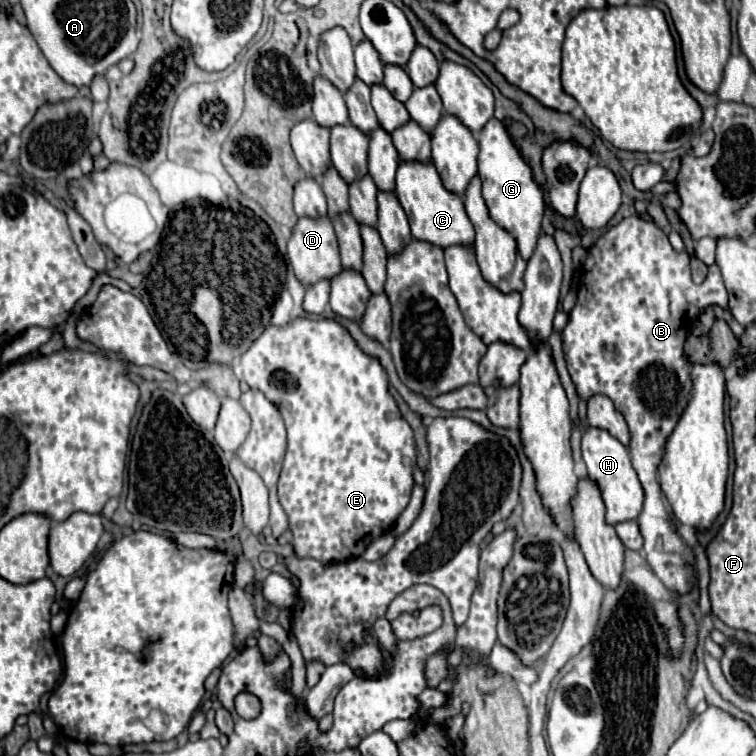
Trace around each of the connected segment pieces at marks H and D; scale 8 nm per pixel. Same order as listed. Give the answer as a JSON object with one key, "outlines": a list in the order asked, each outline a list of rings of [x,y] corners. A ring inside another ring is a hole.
{"outlines":[[[[590,427],[582,435],[582,457],[584,457],[586,467],[588,467],[588,477],[600,489],[602,501],[606,505],[608,525],[618,525],[618,523],[624,523],[624,521],[638,519],[642,503],[644,503],[644,491],[642,491],[640,481],[638,481],[636,471],[632,469],[628,449],[618,439],[614,439],[608,431]]],[[[328,217],[298,219],[296,227],[292,229],[292,237],[288,239],[288,257],[292,261],[298,281],[302,281],[304,285],[314,285],[316,281],[322,281],[322,279],[332,281],[332,277],[338,277],[342,273],[342,263],[340,263],[336,235],[330,219]]]]}

